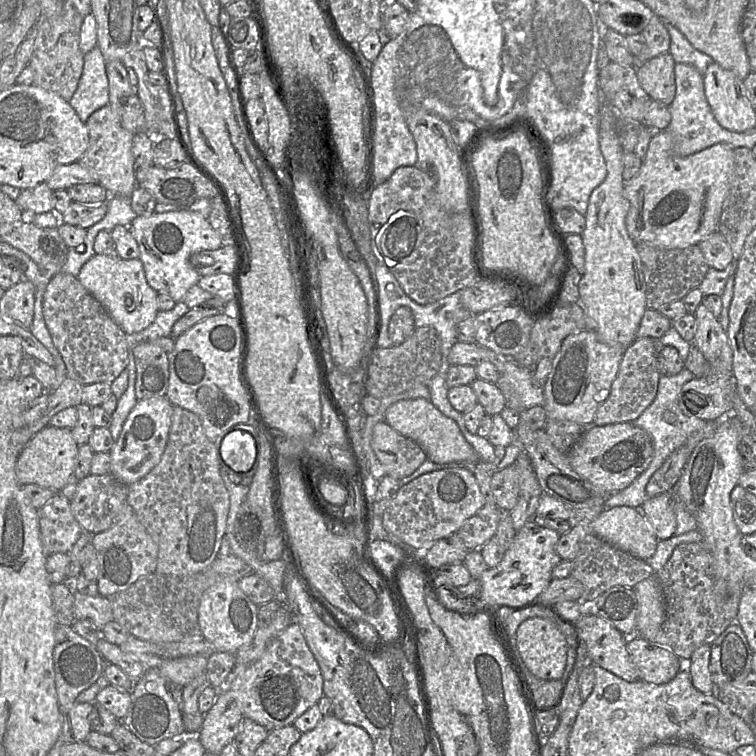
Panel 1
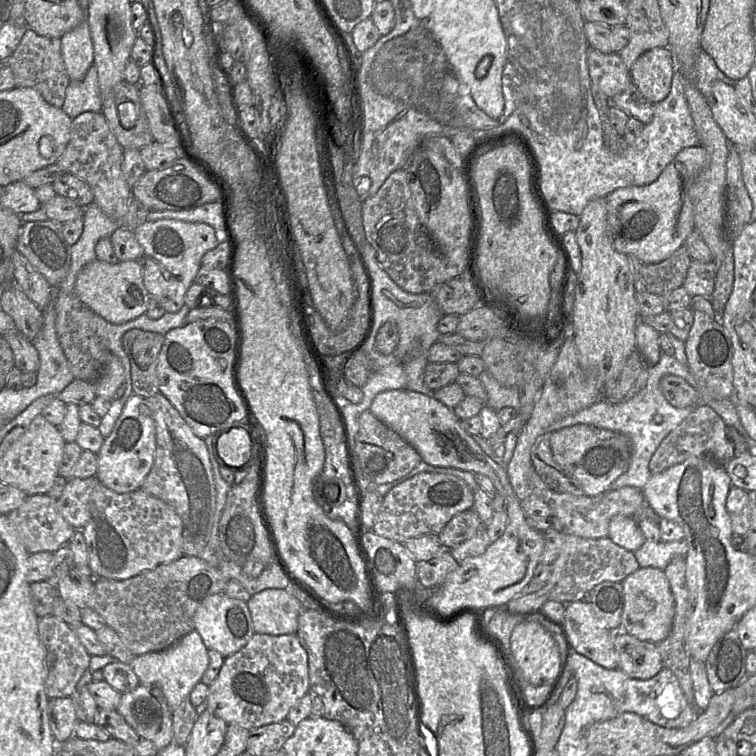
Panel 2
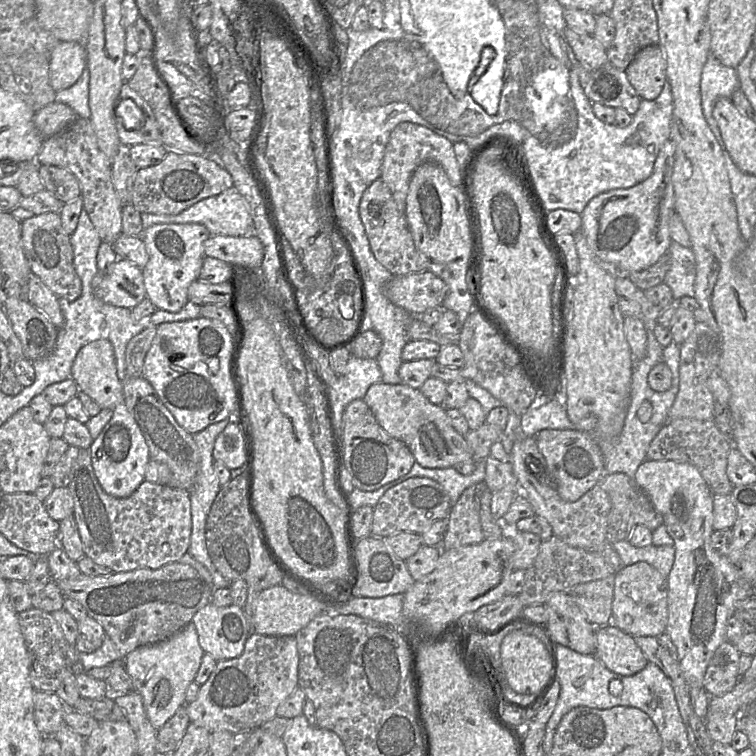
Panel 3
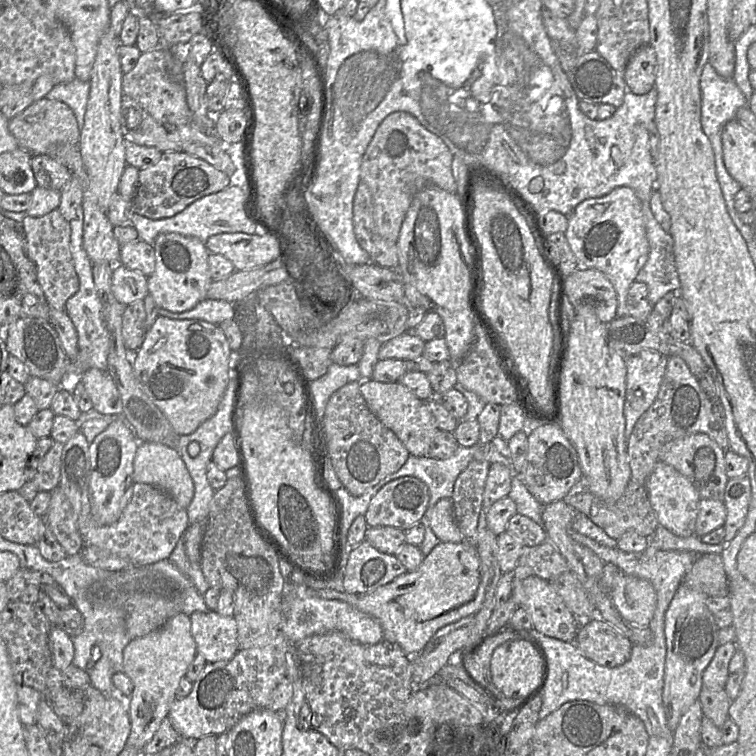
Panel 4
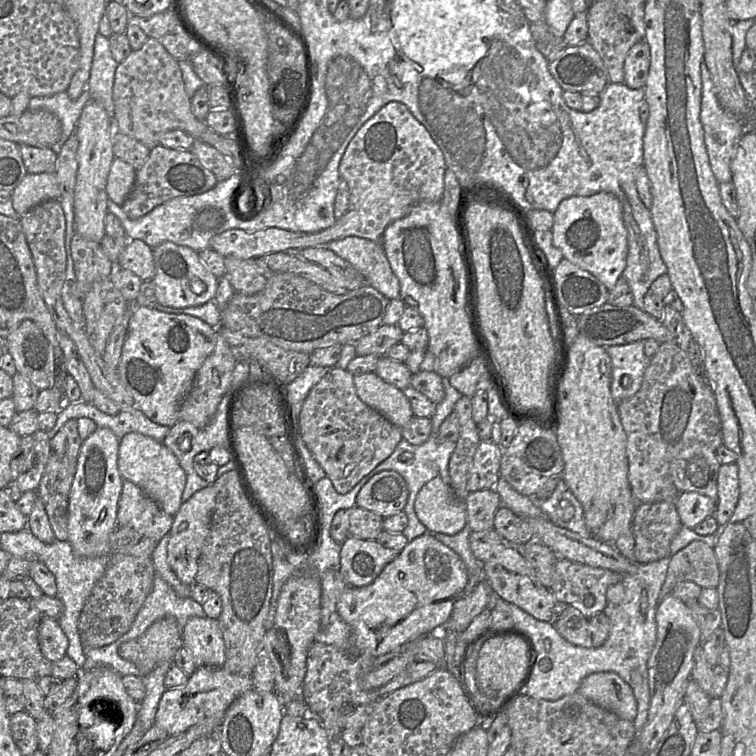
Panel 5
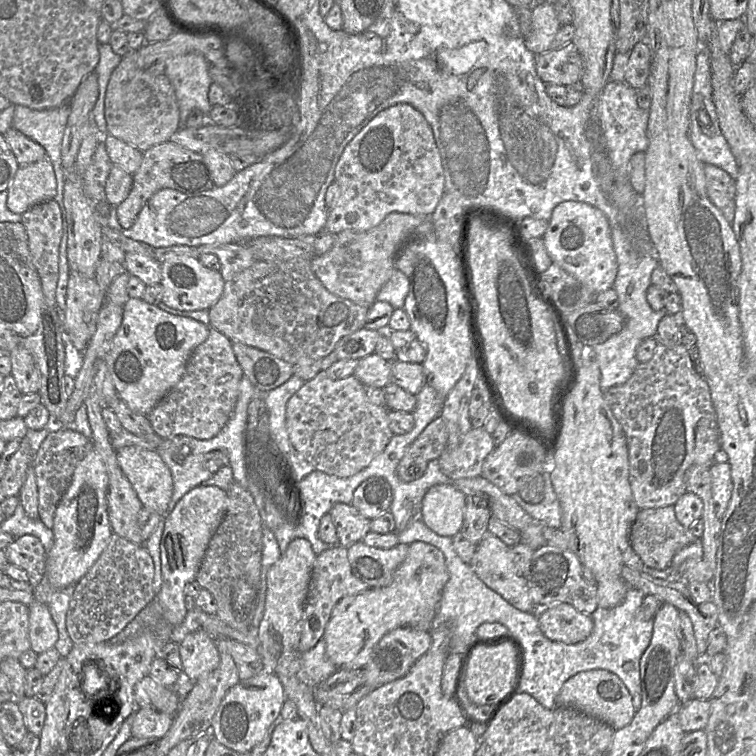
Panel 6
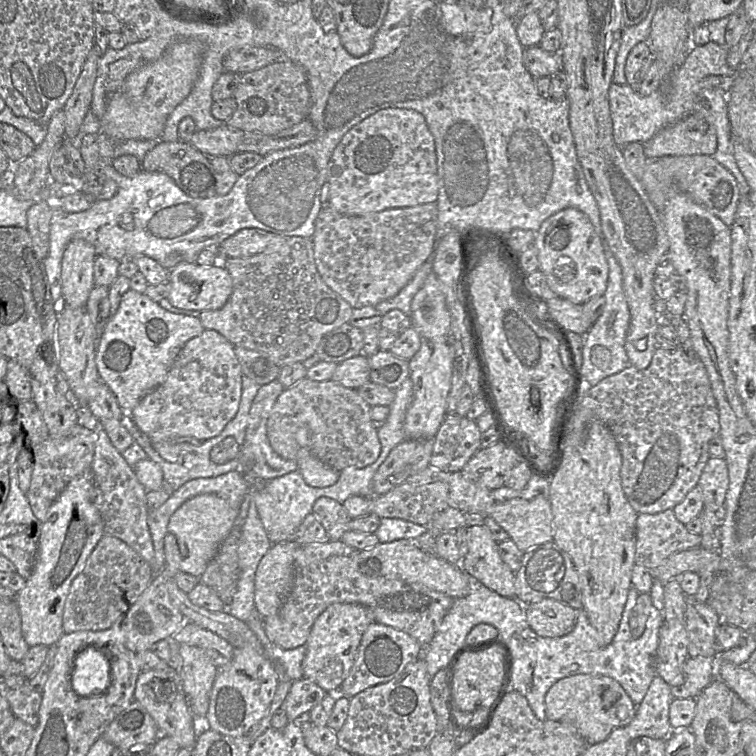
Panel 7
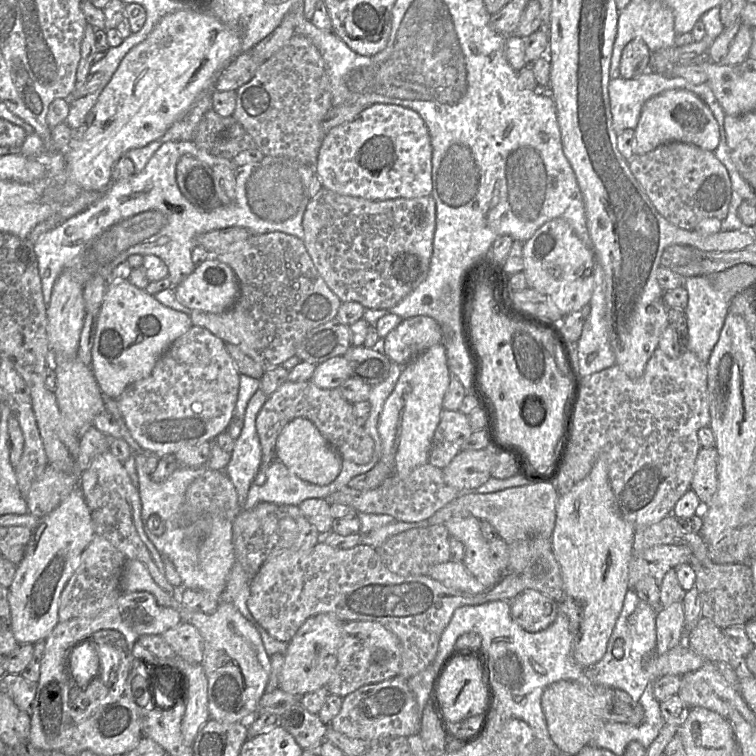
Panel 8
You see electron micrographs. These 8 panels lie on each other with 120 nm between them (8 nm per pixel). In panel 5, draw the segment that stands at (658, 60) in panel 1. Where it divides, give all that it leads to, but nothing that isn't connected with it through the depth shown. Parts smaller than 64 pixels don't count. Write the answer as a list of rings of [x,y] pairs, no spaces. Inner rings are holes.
[[[645,39],[636,42],[624,61],[624,83],[632,89],[645,87],[650,67],[650,47]]]

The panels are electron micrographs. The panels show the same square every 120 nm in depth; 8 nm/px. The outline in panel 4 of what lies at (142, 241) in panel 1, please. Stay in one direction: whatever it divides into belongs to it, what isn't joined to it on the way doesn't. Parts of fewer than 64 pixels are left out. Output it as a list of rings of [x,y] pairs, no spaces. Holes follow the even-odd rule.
[[[178,233],[159,235],[154,244],[155,270],[147,278],[148,293],[159,308],[173,313],[183,313],[193,309],[207,298],[207,291],[212,283],[205,244],[195,238]]]

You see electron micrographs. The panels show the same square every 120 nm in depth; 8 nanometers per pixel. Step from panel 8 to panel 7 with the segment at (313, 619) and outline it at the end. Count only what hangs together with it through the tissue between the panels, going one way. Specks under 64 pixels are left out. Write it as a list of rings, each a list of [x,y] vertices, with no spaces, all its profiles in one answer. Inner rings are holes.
[[[335,603],[327,607],[315,620],[305,643],[306,653],[301,665],[303,678],[313,681],[326,692],[337,693],[337,690],[348,676],[354,664],[362,636],[372,623],[376,623],[373,611],[366,606],[350,603]]]

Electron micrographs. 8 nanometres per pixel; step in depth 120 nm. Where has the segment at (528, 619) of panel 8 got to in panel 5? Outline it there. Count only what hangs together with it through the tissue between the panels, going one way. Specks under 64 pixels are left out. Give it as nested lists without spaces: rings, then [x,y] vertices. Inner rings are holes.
[[[560,604],[552,625],[565,641],[582,648],[601,646],[610,631],[609,620],[603,613],[587,616],[569,604]]]

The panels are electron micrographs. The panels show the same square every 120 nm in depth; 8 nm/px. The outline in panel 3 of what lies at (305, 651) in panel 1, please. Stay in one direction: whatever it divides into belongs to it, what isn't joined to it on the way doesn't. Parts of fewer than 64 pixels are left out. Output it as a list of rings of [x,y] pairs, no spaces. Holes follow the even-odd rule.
[[[251,632],[243,653],[234,659],[218,661],[208,680],[200,685],[198,696],[192,703],[185,703],[191,723],[210,732],[226,730],[233,734],[249,733],[276,716],[278,706],[298,687],[299,655],[294,636],[265,636]]]

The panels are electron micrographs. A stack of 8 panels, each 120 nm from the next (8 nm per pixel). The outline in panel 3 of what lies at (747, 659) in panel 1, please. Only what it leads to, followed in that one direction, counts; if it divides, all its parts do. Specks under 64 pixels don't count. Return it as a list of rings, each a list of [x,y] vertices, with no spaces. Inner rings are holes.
[[[727,639],[717,648],[703,679],[703,688],[710,697],[724,695],[738,683],[740,655],[733,642]]]

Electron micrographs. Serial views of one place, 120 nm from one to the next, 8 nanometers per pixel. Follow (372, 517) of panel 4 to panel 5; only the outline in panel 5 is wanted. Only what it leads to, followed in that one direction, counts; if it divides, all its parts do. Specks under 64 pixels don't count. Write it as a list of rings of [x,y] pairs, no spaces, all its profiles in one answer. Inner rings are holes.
[[[394,471],[372,476],[360,489],[356,505],[384,518],[403,512],[409,491],[405,480]]]

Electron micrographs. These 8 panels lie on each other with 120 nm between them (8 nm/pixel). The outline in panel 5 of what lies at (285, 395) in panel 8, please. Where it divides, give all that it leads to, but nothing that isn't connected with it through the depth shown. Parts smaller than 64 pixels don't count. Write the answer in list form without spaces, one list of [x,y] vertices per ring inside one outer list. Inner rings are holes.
[[[336,367],[331,368],[308,393],[298,416],[298,428],[293,419],[293,433],[296,440],[300,435],[314,459],[325,471],[326,477],[331,480],[335,490],[340,494],[351,491],[362,478],[394,452],[402,439],[400,428],[367,406],[358,397],[354,375],[346,369]]]

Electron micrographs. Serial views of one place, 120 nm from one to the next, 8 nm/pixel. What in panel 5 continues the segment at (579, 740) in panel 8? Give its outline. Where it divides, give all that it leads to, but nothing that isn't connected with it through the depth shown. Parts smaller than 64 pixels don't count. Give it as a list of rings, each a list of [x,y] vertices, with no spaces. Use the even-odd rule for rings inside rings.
[[[596,672],[586,676],[576,692],[595,705],[634,723],[637,703],[632,688],[614,672]]]

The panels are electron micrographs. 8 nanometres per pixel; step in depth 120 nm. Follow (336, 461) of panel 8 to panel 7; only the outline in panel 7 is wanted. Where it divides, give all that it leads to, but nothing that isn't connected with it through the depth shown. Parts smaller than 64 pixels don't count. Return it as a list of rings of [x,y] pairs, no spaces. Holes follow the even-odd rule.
[[[300,428],[297,431],[296,440],[301,446],[299,458],[296,459],[296,462],[298,471],[301,473],[304,481],[308,485],[317,488],[335,484],[340,476],[339,472],[309,453],[309,432],[307,428]]]

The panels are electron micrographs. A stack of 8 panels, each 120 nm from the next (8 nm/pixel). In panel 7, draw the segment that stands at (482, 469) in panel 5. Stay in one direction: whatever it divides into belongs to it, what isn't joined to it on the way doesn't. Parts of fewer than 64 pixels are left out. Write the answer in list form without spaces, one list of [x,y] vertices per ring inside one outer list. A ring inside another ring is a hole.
[[[446,414],[436,436],[430,466],[444,472],[461,472],[480,449],[481,432],[475,421]]]

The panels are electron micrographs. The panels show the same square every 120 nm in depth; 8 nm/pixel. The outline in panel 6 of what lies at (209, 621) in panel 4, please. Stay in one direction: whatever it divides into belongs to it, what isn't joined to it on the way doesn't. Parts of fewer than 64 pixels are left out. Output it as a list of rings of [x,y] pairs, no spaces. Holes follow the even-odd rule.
[[[201,628],[189,633],[180,643],[180,656],[182,675],[192,682],[214,671],[220,663],[216,639]]]

